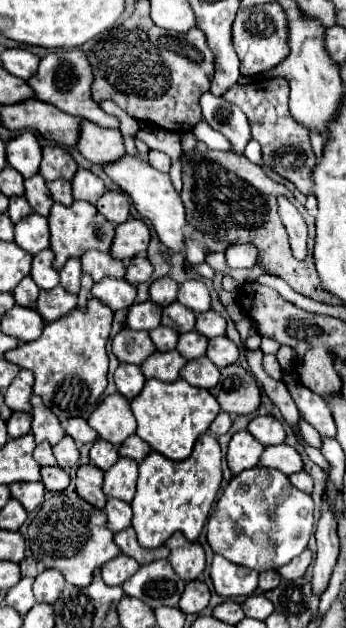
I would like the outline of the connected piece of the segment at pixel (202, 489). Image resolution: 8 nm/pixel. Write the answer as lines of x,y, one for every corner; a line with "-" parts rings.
204,433
188,459
184,461
170,461
164,455
152,451
148,459
140,463
138,469
138,491
132,501
132,527
138,535
138,543
144,547
160,547
166,539
180,531
190,541
196,541
204,529
216,493
222,481
222,453
218,441

